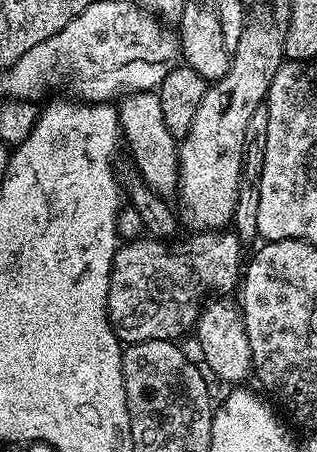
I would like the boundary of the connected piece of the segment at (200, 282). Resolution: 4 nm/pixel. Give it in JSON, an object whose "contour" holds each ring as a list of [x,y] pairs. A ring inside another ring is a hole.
{"contour":[[[203,231],[198,236],[191,245],[192,253],[174,253],[166,240],[152,239],[128,241],[116,249],[111,268],[107,314],[120,342],[136,345],[142,341],[175,341],[182,333],[190,334],[196,328],[207,289],[212,289],[215,295],[231,295],[234,289],[236,292],[240,288],[245,256],[244,242],[239,234],[234,231]]]}

